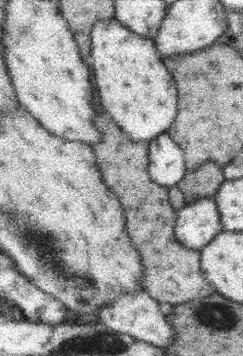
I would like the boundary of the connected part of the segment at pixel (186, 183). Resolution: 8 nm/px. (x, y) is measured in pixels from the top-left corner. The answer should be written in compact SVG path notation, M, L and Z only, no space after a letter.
M209 161L203 167L188 172L178 187L184 192L185 203L191 205L201 199L214 197L225 181L223 167Z

